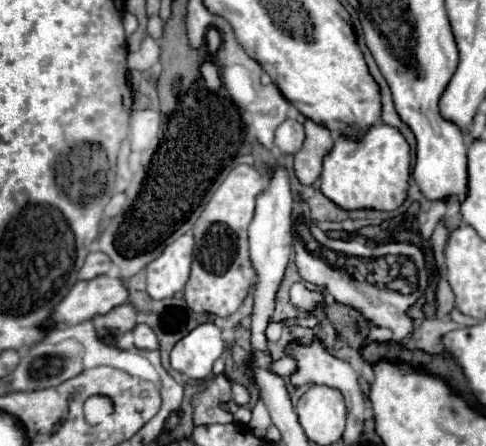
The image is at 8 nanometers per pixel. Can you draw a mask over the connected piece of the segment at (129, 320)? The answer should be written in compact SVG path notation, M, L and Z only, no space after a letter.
M123 303L105 315L97 315L93 319L93 325L101 337L123 335L137 325L137 309L131 303Z

